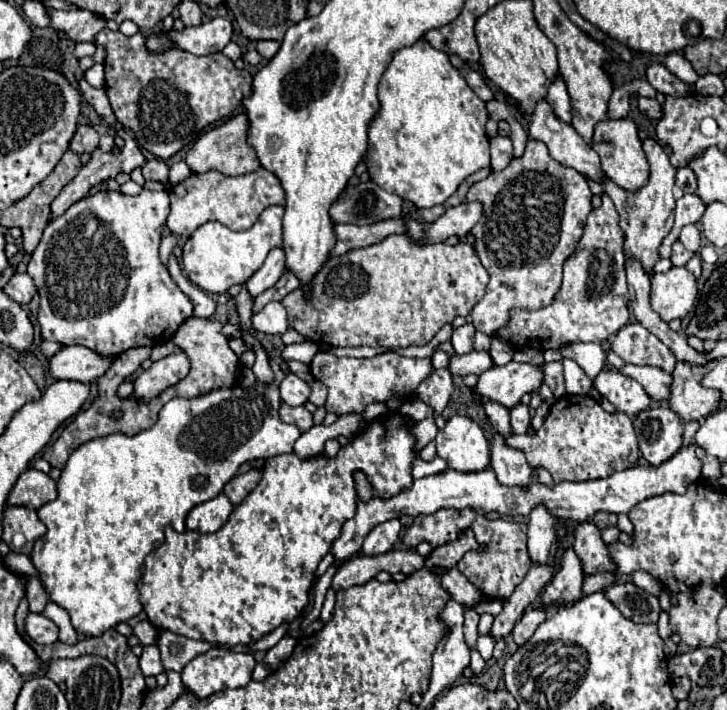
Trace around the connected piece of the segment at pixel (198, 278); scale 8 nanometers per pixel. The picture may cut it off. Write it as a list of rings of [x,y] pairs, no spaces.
[[[268,206],[250,230],[234,232],[220,222],[206,222],[184,244],[182,268],[190,282],[210,294],[224,294],[234,284],[244,284],[264,262],[266,254],[282,246],[282,206]]]

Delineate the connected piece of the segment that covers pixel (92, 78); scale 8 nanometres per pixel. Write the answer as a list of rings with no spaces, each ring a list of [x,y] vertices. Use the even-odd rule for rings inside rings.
[[[94,64],[92,68],[86,70],[86,80],[92,88],[104,88],[104,66]]]

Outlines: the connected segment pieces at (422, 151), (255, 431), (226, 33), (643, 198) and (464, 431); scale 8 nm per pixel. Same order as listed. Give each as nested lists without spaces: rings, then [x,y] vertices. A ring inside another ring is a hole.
[[[424,38],[418,40],[416,44],[408,46],[408,48],[402,48],[394,54],[390,66],[386,68],[384,76],[380,78],[380,84],[378,84],[378,100],[380,100],[380,110],[378,114],[374,116],[374,120],[370,122],[368,126],[368,152],[364,156],[364,162],[366,162],[366,168],[368,168],[368,174],[372,178],[372,182],[376,182],[378,186],[382,186],[386,192],[392,192],[404,200],[410,200],[414,202],[418,208],[432,208],[436,204],[442,204],[446,202],[454,192],[456,188],[460,186],[460,182],[464,182],[464,178],[468,178],[470,174],[482,170],[482,168],[488,168],[490,166],[490,152],[488,152],[488,136],[486,136],[486,120],[488,120],[488,112],[486,112],[486,104],[472,92],[472,88],[466,84],[466,80],[462,78],[462,74],[450,64],[448,60],[448,54],[440,52],[440,50],[434,50]]]
[[[256,384],[254,388],[242,388],[242,386],[234,386],[234,388],[220,388],[220,390],[214,390],[210,394],[204,394],[204,396],[198,396],[198,398],[174,398],[170,402],[166,402],[158,414],[158,422],[148,428],[148,430],[142,430],[138,432],[136,436],[124,436],[124,434],[110,434],[110,436],[104,436],[104,438],[94,438],[86,444],[82,444],[66,462],[64,470],[62,470],[62,476],[58,480],[58,498],[52,500],[52,502],[46,502],[44,506],[38,508],[38,518],[44,522],[46,526],[46,534],[40,536],[36,542],[34,542],[34,548],[30,552],[30,560],[34,564],[34,568],[38,570],[38,576],[42,580],[42,586],[48,594],[48,598],[62,606],[68,614],[70,614],[70,620],[72,620],[72,626],[76,632],[80,634],[86,634],[86,636],[94,636],[94,634],[104,634],[106,630],[114,628],[116,624],[120,622],[126,622],[130,618],[134,618],[136,614],[140,614],[142,610],[142,604],[138,600],[138,580],[142,578],[142,562],[144,558],[156,550],[162,542],[164,542],[164,528],[166,526],[172,526],[176,532],[184,532],[186,530],[186,516],[188,512],[218,496],[224,488],[224,484],[236,474],[236,470],[246,464],[248,460],[254,460],[254,458],[274,458],[274,456],[280,456],[280,454],[290,454],[292,448],[294,448],[294,442],[300,438],[300,430],[294,426],[294,424],[284,424],[280,418],[278,418],[278,408],[280,408],[280,394],[278,390],[274,390],[274,386],[266,386],[266,384]]]
[[[226,18],[208,20],[196,28],[186,28],[184,32],[170,30],[172,44],[178,44],[182,50],[196,56],[220,52],[232,38],[232,22]]]
[[[646,138],[642,142],[642,146],[644,146],[644,154],[648,154],[648,164],[650,164],[648,184],[638,192],[626,192],[620,186],[616,186],[610,178],[604,178],[602,188],[614,200],[616,210],[620,214],[620,228],[624,232],[626,256],[636,256],[642,262],[644,270],[648,274],[652,274],[652,266],[660,260],[658,246],[674,224],[674,208],[676,208],[674,176],[676,176],[676,168],[670,164],[668,154],[664,152],[664,148],[654,138]]]
[[[452,416],[434,442],[438,456],[458,472],[482,472],[490,466],[490,444],[482,428],[466,416]]]

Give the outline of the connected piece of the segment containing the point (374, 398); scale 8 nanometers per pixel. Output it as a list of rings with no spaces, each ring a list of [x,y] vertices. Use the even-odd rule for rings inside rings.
[[[318,352],[310,362],[310,372],[328,388],[328,400],[324,408],[336,416],[342,416],[350,412],[364,414],[366,406],[374,402],[410,398],[418,384],[428,378],[434,368],[430,358],[406,358],[396,352],[384,352],[374,358],[336,358],[330,352]]]

